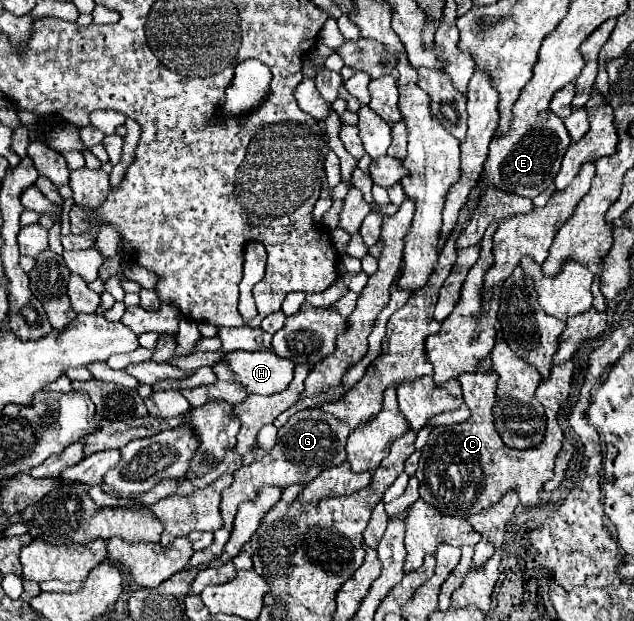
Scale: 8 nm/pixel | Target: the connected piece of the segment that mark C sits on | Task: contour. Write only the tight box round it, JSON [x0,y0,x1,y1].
[416,362,574,516]

